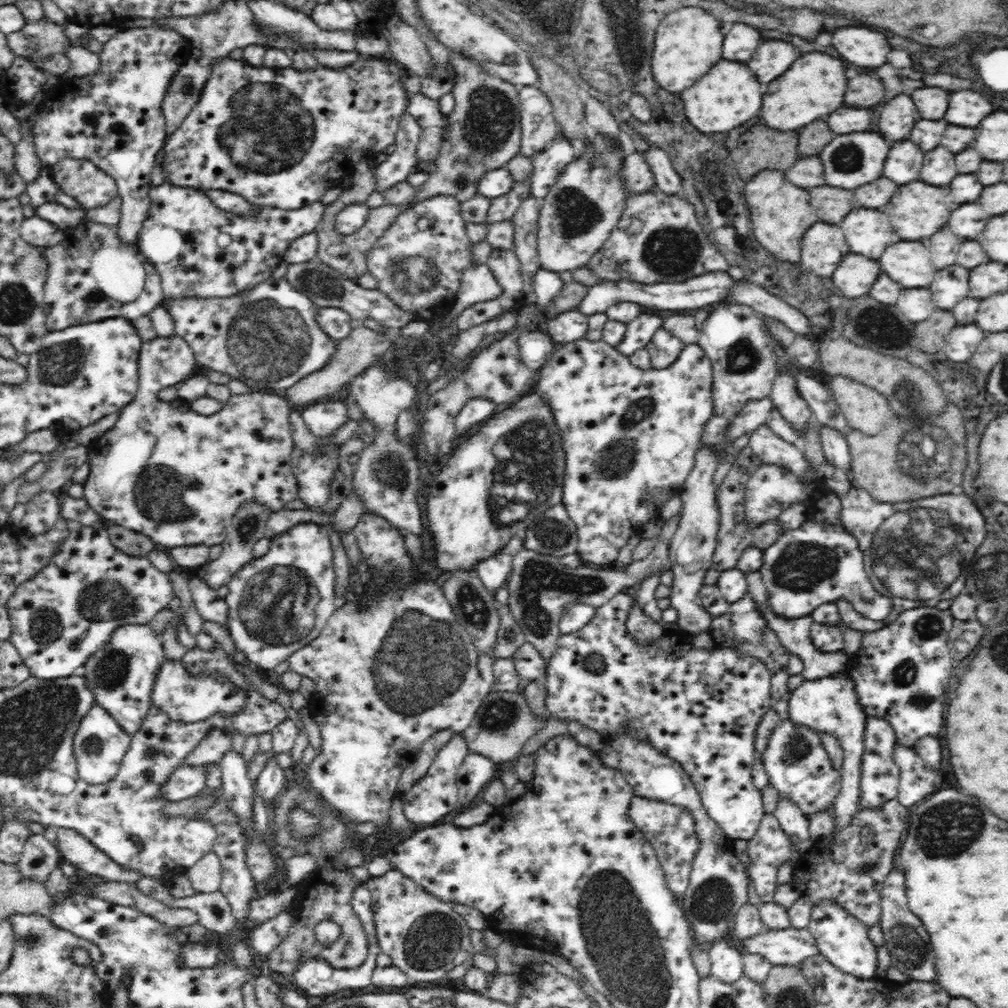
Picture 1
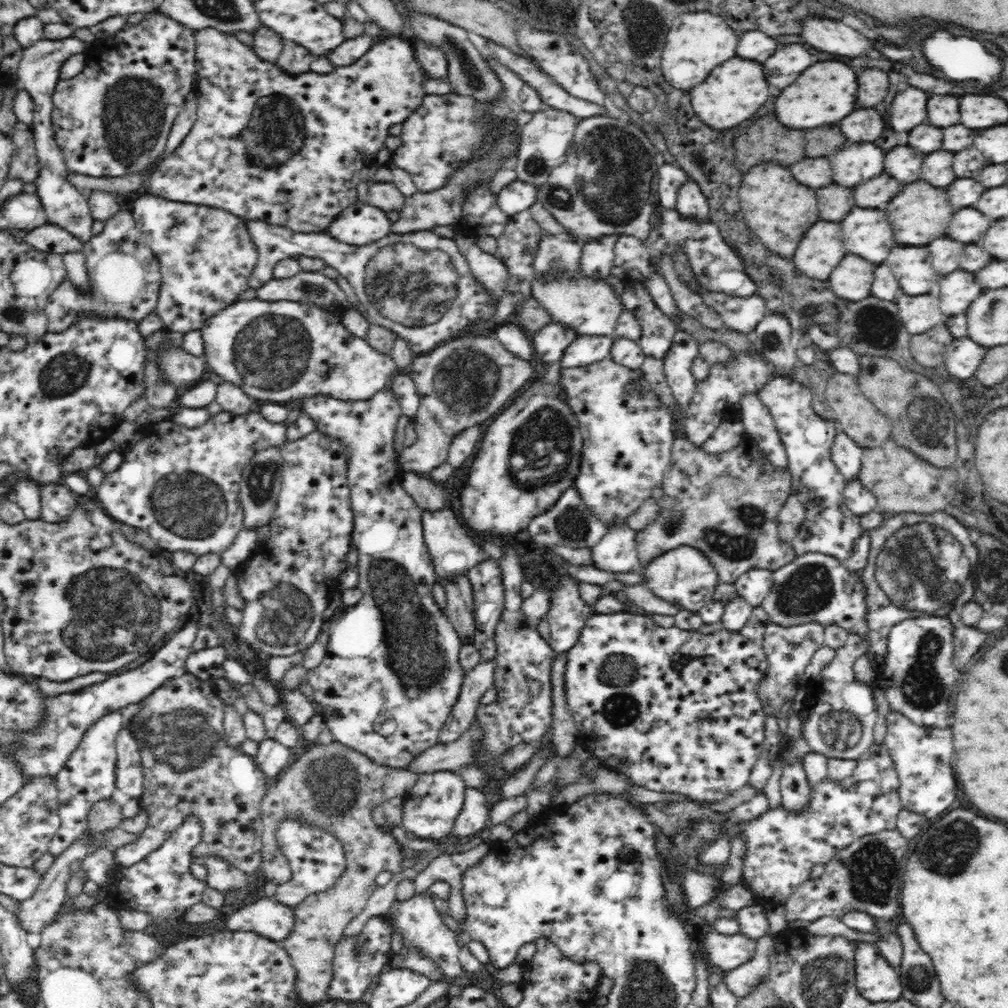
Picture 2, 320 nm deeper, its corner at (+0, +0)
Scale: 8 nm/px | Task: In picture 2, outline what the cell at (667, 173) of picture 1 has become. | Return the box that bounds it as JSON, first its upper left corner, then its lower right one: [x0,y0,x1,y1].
[676,180,709,221]

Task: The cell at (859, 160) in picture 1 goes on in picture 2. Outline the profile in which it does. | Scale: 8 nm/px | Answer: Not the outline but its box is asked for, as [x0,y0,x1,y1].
[828,142,884,186]

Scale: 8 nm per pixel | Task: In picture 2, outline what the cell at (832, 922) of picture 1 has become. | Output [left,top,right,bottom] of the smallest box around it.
[853,942,902,1003]

